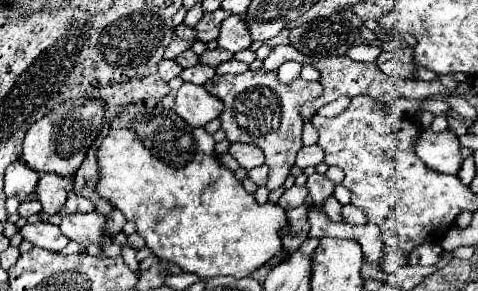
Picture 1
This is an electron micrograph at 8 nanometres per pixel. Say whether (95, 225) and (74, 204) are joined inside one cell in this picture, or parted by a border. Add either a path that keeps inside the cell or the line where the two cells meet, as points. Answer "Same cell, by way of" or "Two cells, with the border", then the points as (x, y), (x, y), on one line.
Two cells, with the border (63, 212), (65, 214), (78, 214), (96, 211)

